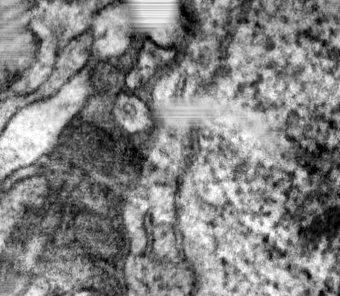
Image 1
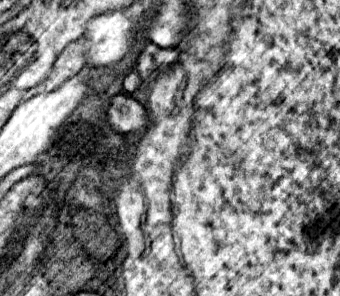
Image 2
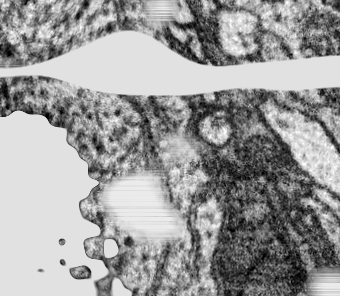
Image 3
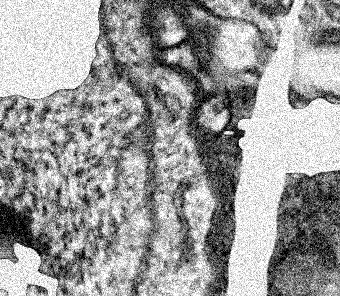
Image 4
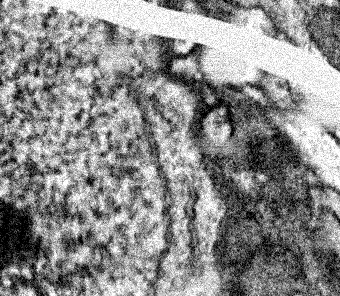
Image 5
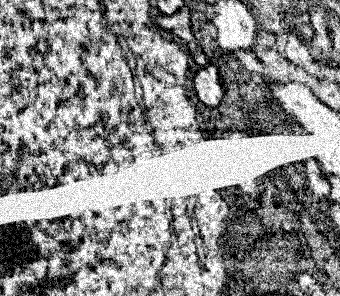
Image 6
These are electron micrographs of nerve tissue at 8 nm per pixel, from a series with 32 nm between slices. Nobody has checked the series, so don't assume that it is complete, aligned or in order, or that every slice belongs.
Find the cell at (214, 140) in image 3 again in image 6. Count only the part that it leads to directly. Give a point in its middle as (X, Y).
(208, 90)

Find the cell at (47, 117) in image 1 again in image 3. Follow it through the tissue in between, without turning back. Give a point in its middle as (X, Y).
(308, 146)

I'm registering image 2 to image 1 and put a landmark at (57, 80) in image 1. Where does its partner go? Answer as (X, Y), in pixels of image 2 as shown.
(57, 78)

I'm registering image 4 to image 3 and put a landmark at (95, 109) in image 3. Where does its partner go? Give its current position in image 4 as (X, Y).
(88, 98)

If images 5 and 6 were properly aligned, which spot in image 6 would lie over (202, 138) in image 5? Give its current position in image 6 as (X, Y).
(193, 100)

